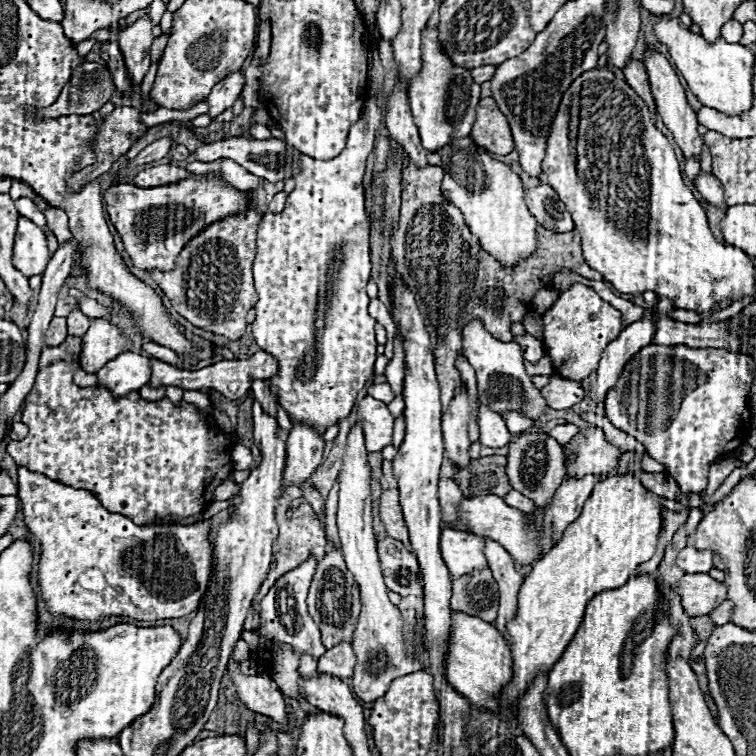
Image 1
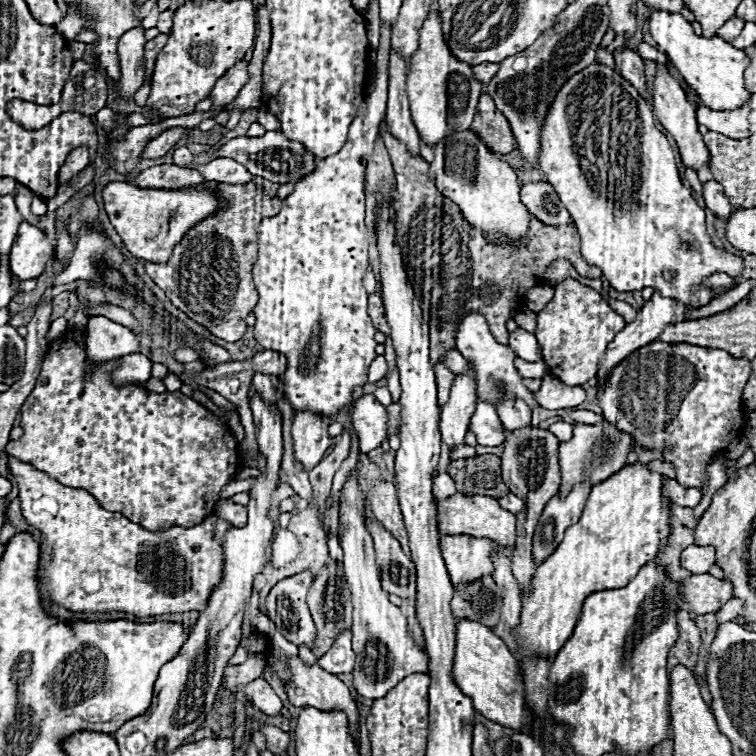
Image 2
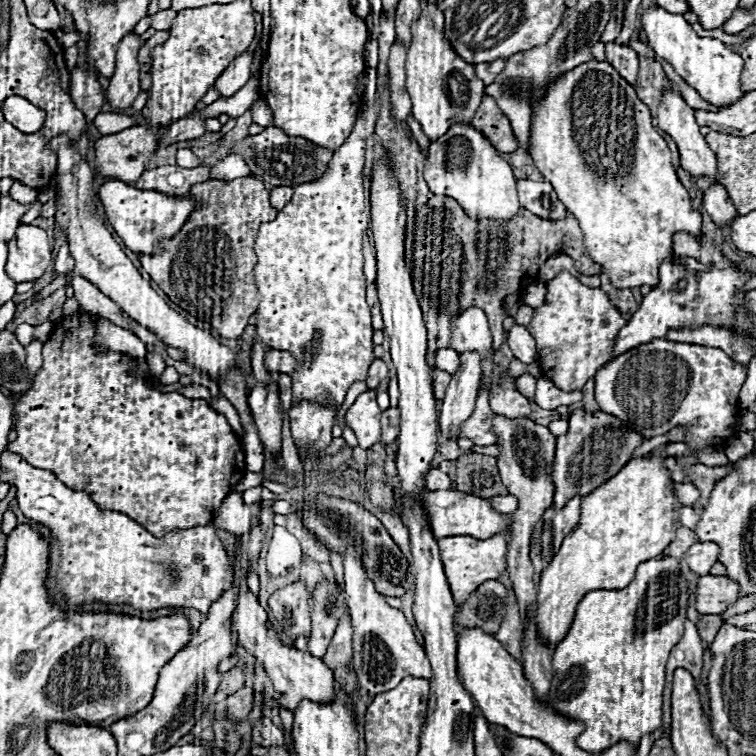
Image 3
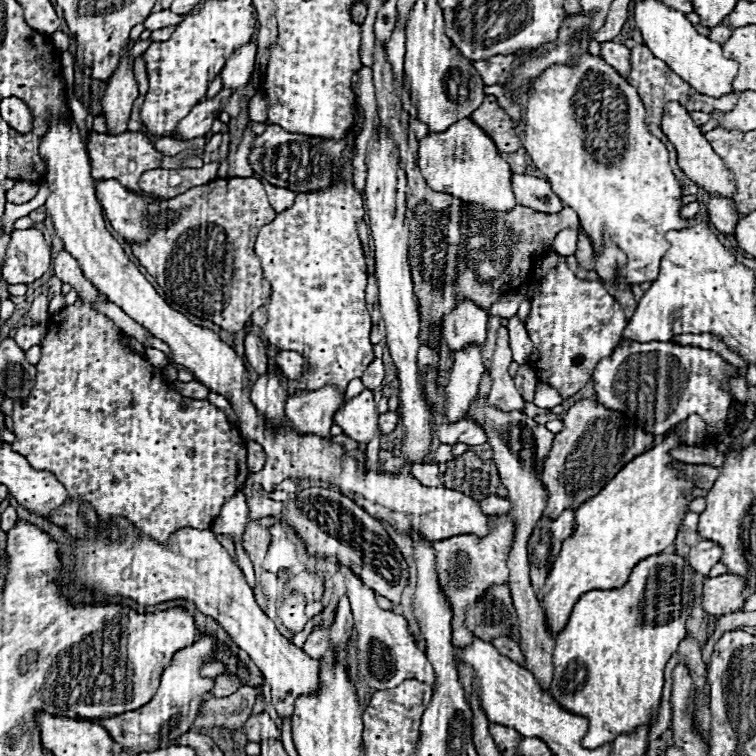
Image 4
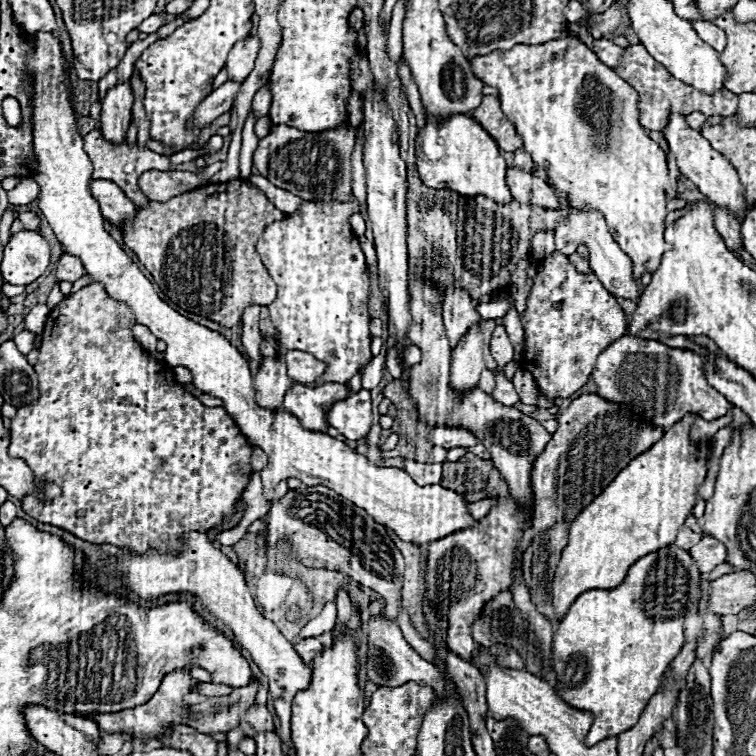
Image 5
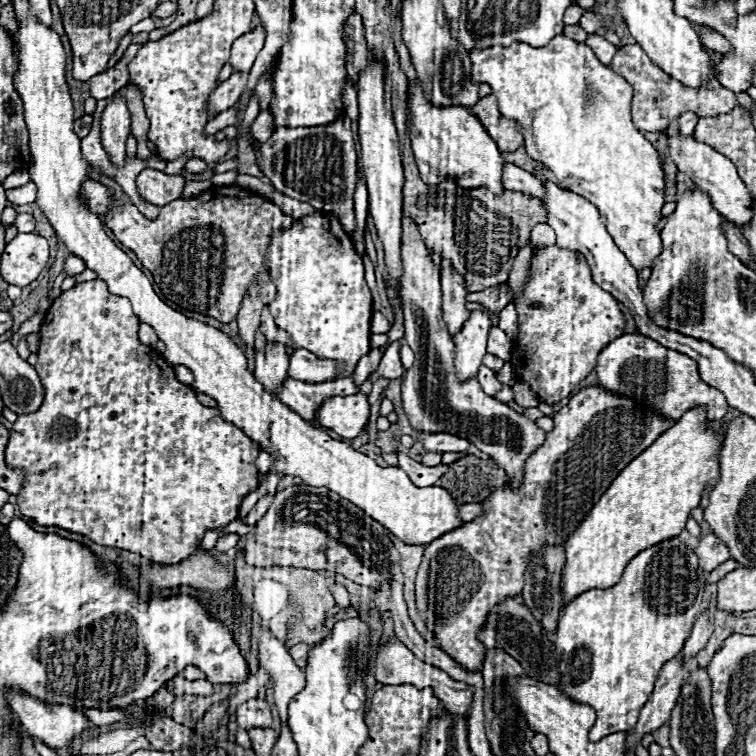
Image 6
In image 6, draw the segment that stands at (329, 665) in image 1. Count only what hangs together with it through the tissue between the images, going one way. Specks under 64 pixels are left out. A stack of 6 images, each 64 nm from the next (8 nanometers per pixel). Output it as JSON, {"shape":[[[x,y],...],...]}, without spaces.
{"shape":[[[332,584],[330,586],[330,592],[332,592],[332,596],[334,596],[334,600],[336,600],[336,606],[340,606],[342,610],[346,610],[348,606],[350,606],[350,598],[348,598],[348,592],[346,592],[346,588],[342,586],[342,584]]]}

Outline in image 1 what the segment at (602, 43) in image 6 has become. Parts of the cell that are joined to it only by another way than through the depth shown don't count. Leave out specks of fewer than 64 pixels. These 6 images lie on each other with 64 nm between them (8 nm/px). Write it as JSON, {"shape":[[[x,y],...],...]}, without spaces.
{"shape":[[[630,58],[628,64],[622,68],[622,74],[626,78],[626,82],[636,90],[636,94],[648,104],[648,108],[652,108],[652,112],[656,110],[654,106],[654,98],[650,94],[650,84],[648,84],[648,74],[646,74],[646,68],[640,60],[634,60]]]}

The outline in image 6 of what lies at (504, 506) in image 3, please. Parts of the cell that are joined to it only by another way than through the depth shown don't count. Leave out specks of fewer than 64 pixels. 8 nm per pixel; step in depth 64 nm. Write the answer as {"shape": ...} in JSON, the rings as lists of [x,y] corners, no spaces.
{"shape":[[[462,504],[458,508],[458,518],[462,522],[472,522],[480,514],[482,514],[482,504]]]}

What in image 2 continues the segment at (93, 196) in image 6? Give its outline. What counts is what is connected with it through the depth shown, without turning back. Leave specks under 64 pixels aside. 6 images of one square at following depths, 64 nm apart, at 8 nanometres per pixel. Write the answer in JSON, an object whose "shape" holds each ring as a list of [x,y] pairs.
{"shape":[[[110,182],[102,190],[102,200],[110,222],[114,224],[116,232],[120,234],[124,246],[132,256],[138,260],[148,262],[164,262],[170,258],[172,248],[182,240],[184,232],[192,228],[192,224],[204,220],[222,208],[222,200],[212,196],[212,192],[198,190],[196,186],[184,190],[152,190],[152,188],[138,188],[126,182]]]}

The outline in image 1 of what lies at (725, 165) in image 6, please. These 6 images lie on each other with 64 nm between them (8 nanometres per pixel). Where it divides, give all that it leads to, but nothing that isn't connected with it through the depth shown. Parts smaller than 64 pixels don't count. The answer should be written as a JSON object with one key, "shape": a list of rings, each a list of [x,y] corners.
{"shape":[[[648,48],[646,52],[646,58],[644,58],[644,66],[646,66],[646,72],[648,72],[648,78],[650,78],[650,86],[652,86],[652,96],[656,100],[656,114],[662,118],[664,126],[672,132],[676,144],[682,148],[684,152],[684,158],[690,160],[690,158],[702,158],[702,144],[704,140],[700,138],[698,134],[698,122],[696,122],[696,112],[690,108],[688,100],[686,100],[686,92],[682,92],[682,84],[674,72],[674,68],[670,66],[670,62],[656,50]]]}

